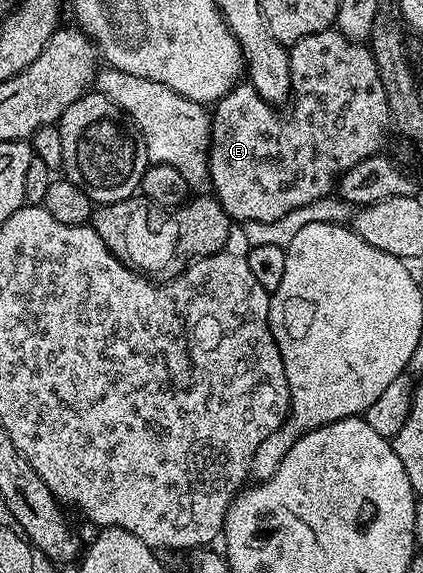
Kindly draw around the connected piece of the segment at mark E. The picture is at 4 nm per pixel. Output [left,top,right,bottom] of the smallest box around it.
[209,27,393,223]

